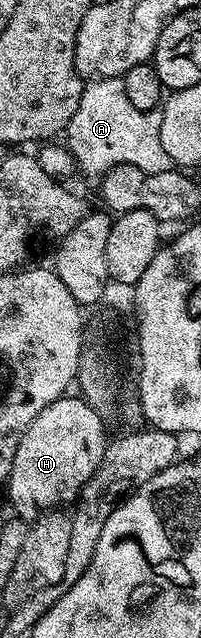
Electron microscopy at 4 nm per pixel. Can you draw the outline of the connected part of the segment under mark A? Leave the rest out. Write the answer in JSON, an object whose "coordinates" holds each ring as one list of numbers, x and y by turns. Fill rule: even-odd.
{"coordinates":[[121,77,97,78,83,86,80,106,72,113,72,121,68,121,64,143,74,156,77,170,91,175,94,181,101,180,111,167,120,165,136,165,136,169,144,169,144,173,160,173,172,167,168,153,164,153,164,144,160,142,161,124,161,110,141,111,128,101]]}

